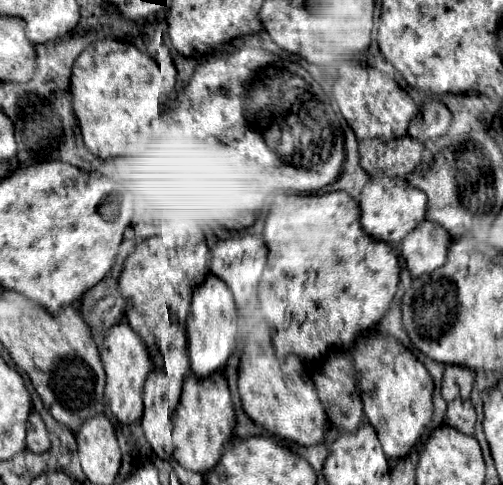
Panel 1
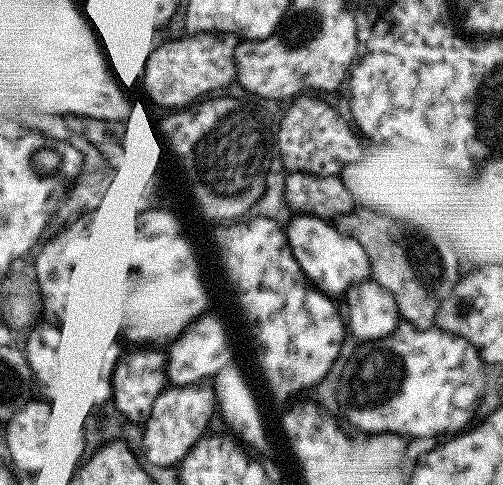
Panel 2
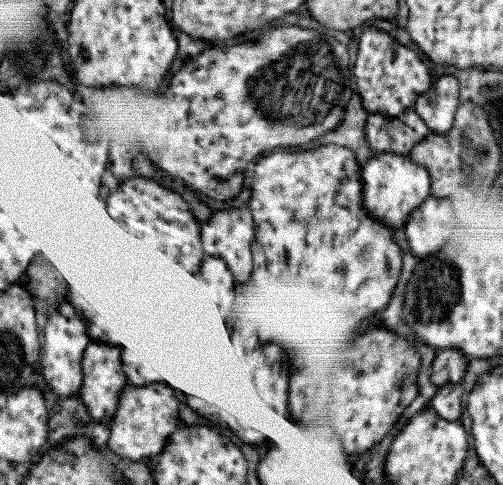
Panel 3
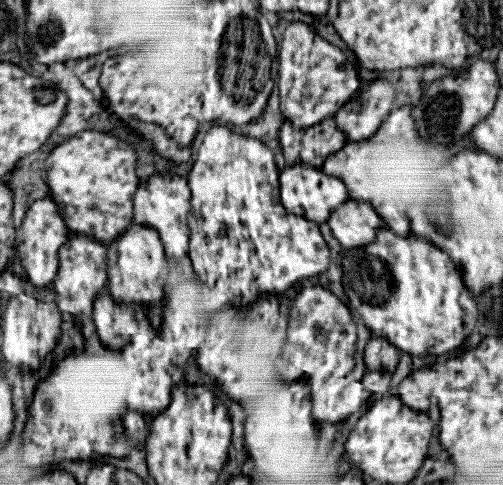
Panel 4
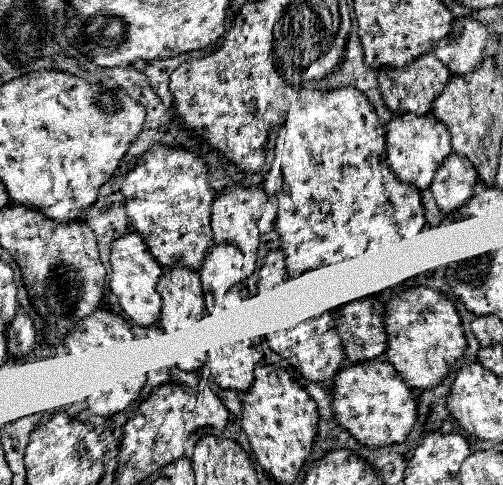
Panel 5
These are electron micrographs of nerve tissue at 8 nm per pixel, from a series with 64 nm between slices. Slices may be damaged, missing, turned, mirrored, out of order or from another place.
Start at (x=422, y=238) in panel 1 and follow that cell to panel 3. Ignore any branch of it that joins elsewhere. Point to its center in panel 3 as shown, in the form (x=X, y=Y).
(x=429, y=228)

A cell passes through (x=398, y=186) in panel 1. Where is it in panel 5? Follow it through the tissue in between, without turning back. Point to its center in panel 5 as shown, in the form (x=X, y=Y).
(x=414, y=149)

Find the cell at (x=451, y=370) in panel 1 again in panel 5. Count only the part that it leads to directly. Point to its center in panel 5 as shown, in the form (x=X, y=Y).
(x=490, y=329)

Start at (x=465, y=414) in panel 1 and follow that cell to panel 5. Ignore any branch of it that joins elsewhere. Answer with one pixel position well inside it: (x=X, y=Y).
(x=491, y=357)

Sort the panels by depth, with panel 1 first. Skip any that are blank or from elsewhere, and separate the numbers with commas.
1, 2, 3, 4, 5

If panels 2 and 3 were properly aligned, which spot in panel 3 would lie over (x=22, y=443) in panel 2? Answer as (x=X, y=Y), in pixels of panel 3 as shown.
(x=4, y=430)

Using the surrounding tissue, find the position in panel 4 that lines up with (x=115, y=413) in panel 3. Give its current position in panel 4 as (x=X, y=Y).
(x=125, y=341)

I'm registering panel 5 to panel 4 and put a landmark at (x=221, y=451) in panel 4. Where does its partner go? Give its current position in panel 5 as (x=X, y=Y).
(x=309, y=424)

